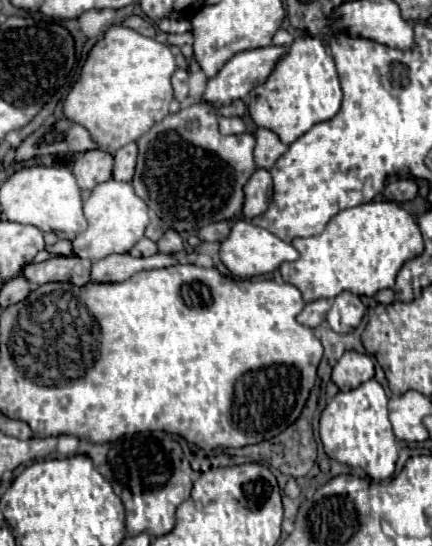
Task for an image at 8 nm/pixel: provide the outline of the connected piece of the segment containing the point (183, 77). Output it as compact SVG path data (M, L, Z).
M177 69L177 71L173 73L171 85L173 85L173 91L175 91L175 99L177 99L177 101L183 101L183 99L187 97L187 71Z

